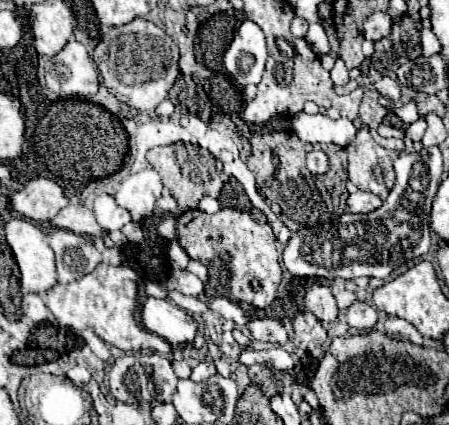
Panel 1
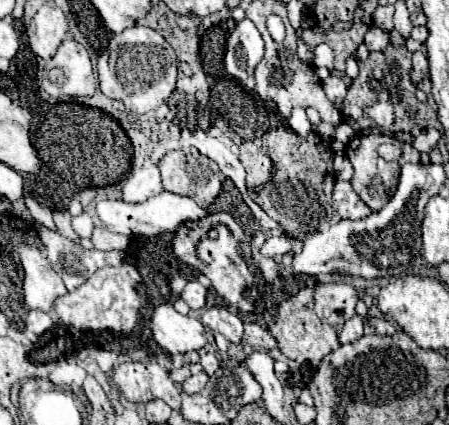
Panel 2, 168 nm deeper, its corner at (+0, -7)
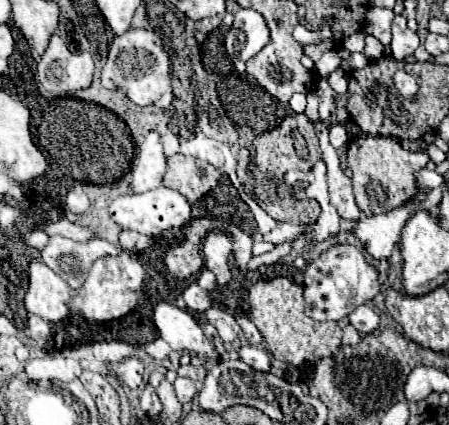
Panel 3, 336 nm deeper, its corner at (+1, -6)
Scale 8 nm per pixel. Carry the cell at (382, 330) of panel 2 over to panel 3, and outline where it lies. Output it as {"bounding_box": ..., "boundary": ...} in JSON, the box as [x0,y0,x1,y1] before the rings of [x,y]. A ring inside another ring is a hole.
{"bounding_box":[349,305,379,335],"boundary":[[[367,305],[357,307],[357,309],[349,315],[349,321],[351,321],[351,325],[353,325],[361,335],[373,333],[373,331],[379,329],[379,315],[377,315],[371,307],[367,307]]]}

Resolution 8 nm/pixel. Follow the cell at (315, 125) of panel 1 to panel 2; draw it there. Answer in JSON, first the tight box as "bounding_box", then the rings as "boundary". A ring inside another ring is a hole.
{"bounding_box":[288,108,312,136],"boundary":[[[294,108],[292,114],[290,114],[290,118],[288,118],[288,122],[290,122],[292,130],[294,130],[298,136],[308,136],[310,130],[312,130],[312,126],[310,126],[310,122],[308,122],[308,116],[306,116],[306,112],[304,112],[302,108]]]}

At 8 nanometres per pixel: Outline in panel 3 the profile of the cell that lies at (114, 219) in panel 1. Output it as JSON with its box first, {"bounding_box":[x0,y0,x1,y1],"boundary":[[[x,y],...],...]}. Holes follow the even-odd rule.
{"bounding_box":[107,187,191,235],"boundary":[[[157,187],[147,193],[121,195],[109,203],[107,211],[121,229],[131,229],[143,235],[159,235],[161,231],[183,227],[191,221],[191,205],[187,203],[187,199],[179,191],[173,191],[167,187]]]}

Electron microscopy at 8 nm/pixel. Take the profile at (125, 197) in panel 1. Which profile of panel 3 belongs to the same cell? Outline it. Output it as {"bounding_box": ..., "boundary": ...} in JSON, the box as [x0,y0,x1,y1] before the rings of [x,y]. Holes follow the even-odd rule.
{"bounding_box":[131,133,165,193],"boundary":[[[157,133],[145,135],[131,165],[131,191],[145,193],[161,185],[165,173],[165,155]]]}

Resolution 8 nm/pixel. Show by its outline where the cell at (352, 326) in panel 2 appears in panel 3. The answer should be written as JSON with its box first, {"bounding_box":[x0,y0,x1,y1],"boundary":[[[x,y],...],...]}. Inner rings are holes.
{"bounding_box":[343,323,361,347],"boundary":[[[351,323],[347,327],[343,327],[343,345],[355,347],[359,341],[361,341],[361,335],[357,333],[357,329]]]}

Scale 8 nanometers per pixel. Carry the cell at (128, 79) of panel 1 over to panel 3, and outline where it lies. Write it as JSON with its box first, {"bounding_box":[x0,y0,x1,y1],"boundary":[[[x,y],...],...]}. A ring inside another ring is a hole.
{"bounding_box":[101,29,171,107],"boundary":[[[129,29],[115,37],[101,73],[101,83],[105,89],[123,89],[125,95],[139,107],[147,107],[159,99],[171,85],[171,59],[161,43],[161,37],[147,29]]]}

